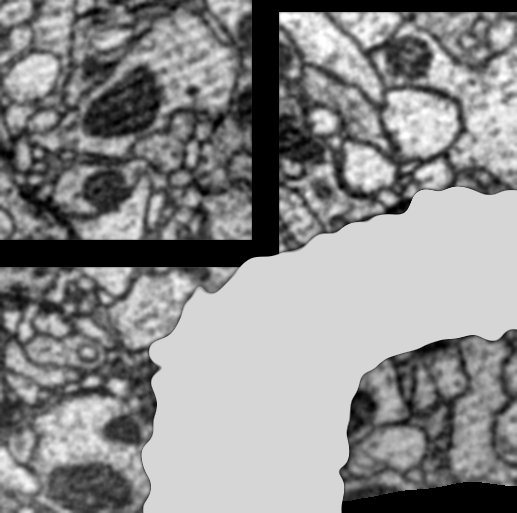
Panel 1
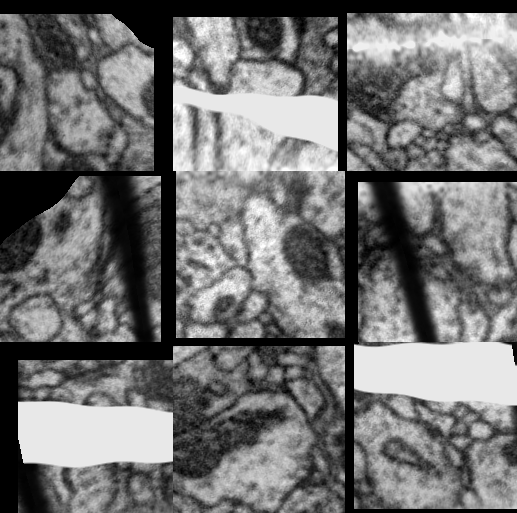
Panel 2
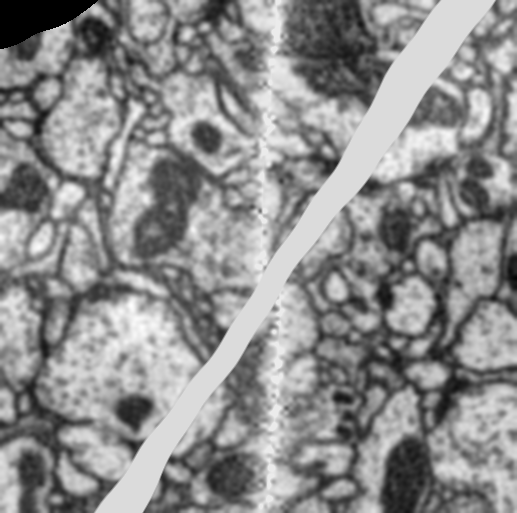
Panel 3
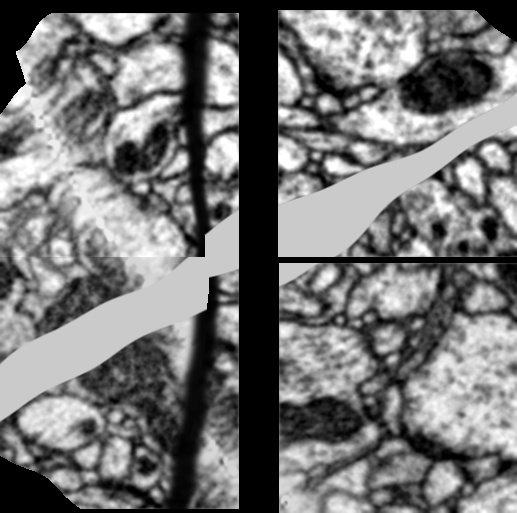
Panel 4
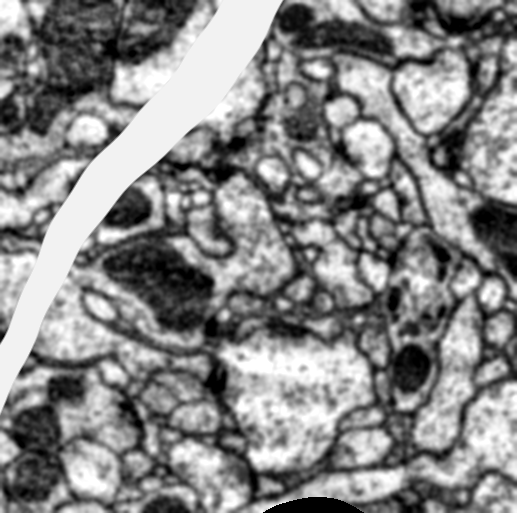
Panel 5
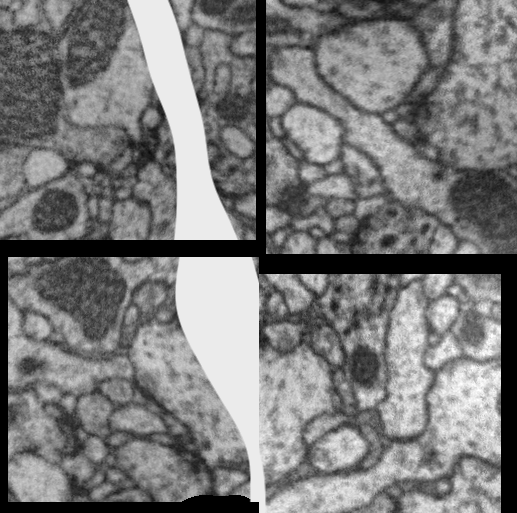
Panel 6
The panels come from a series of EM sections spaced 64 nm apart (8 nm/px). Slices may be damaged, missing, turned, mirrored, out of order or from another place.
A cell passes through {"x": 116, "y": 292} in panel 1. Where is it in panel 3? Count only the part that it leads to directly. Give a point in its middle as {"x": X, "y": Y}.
{"x": 198, "y": 129}

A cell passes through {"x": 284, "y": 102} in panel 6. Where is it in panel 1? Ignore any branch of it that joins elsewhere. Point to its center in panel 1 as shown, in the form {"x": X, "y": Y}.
{"x": 325, "y": 123}

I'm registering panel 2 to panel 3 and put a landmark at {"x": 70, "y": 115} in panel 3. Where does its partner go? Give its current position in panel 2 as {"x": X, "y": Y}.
{"x": 388, "y": 462}

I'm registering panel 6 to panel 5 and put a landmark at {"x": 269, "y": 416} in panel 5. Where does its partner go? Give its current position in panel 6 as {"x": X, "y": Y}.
{"x": 206, "y": 411}

